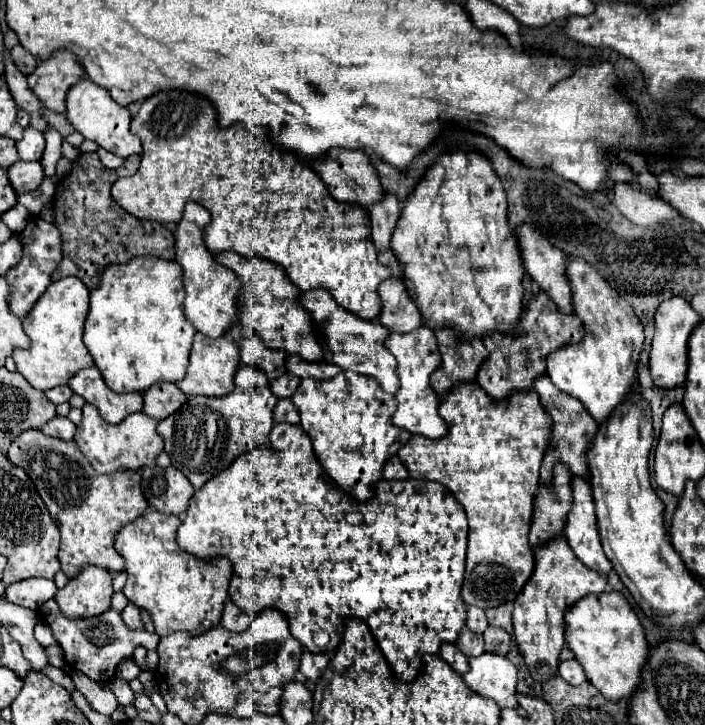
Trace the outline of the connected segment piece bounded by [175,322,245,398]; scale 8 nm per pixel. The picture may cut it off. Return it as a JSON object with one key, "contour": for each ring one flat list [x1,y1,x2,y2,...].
{"contour":[[235,322,223,336,219,338,209,338,201,332,195,334,193,340,193,348,191,348,191,356,189,356,189,366,187,366,187,374,183,380,175,382,187,396,193,394,201,394,201,396,225,396,233,390,233,378,235,372,239,368,239,342,245,340,243,336,243,324]]}

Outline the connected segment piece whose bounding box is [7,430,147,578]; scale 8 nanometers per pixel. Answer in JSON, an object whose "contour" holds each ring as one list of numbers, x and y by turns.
{"contour":[[39,430,19,434,11,442,7,458,25,468,49,514,57,522,61,532,59,562,67,578,73,578,87,564,103,566,109,572,121,572,125,568,123,558,113,548,113,536,147,508,147,500,141,494,139,472,115,470,113,474,99,474,75,442,45,436]]}

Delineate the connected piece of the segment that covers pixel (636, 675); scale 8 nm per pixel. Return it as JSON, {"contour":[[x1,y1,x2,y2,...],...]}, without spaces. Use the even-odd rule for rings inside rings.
{"contour":[[621,592,589,594,565,610,565,644,581,662,587,682,607,700,627,700,641,680,641,668,649,654,639,616]]}

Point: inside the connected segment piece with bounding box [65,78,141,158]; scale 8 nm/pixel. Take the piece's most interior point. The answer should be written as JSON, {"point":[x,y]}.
{"point":[90,109]}

